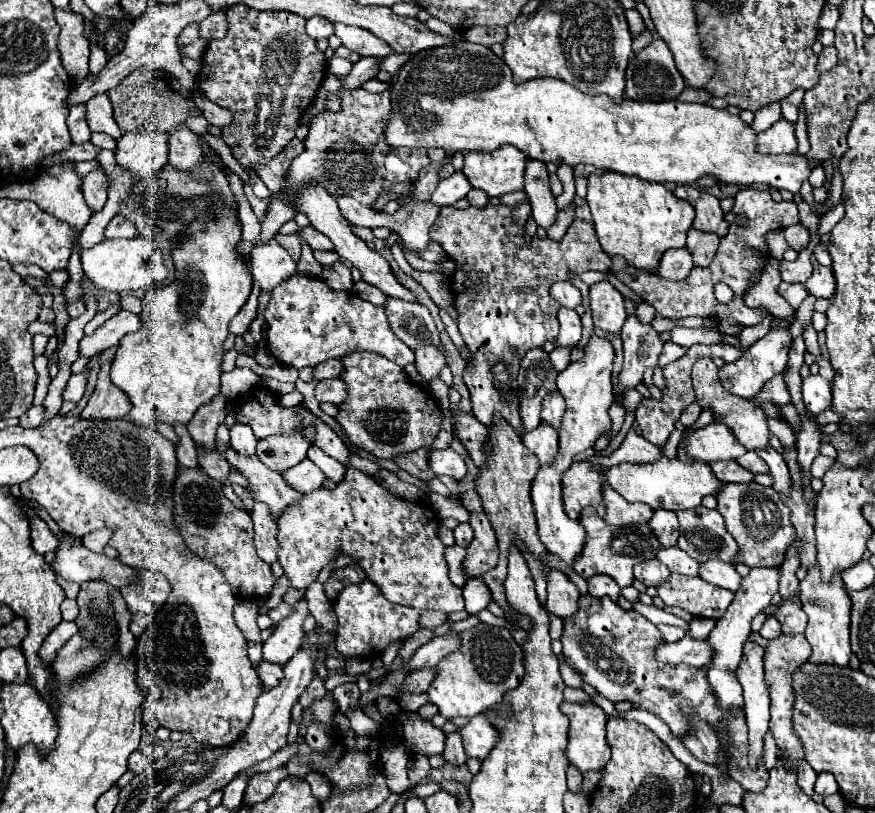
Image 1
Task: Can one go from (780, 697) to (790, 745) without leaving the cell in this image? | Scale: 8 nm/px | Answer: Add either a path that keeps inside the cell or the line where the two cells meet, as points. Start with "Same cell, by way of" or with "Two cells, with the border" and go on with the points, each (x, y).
Same cell, by way of (775, 721)

